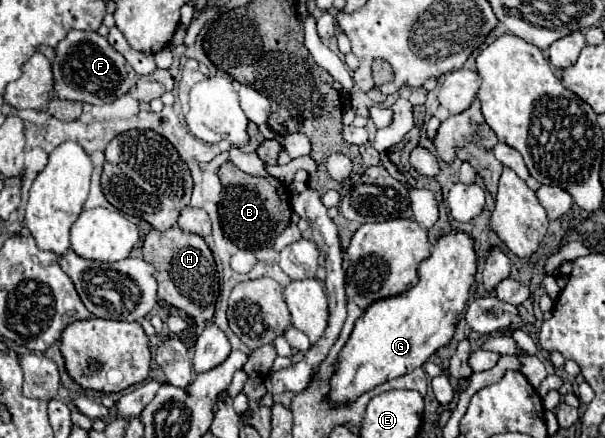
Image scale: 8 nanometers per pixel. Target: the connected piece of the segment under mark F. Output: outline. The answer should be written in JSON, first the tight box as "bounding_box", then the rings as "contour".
{"bounding_box":[52,32,136,104],"contour":[[[68,32],[66,40],[56,46],[56,60],[52,62],[52,68],[56,76],[54,94],[58,98],[80,100],[88,104],[110,104],[118,96],[126,94],[136,82],[136,72],[126,62],[126,58],[96,32]]]}

